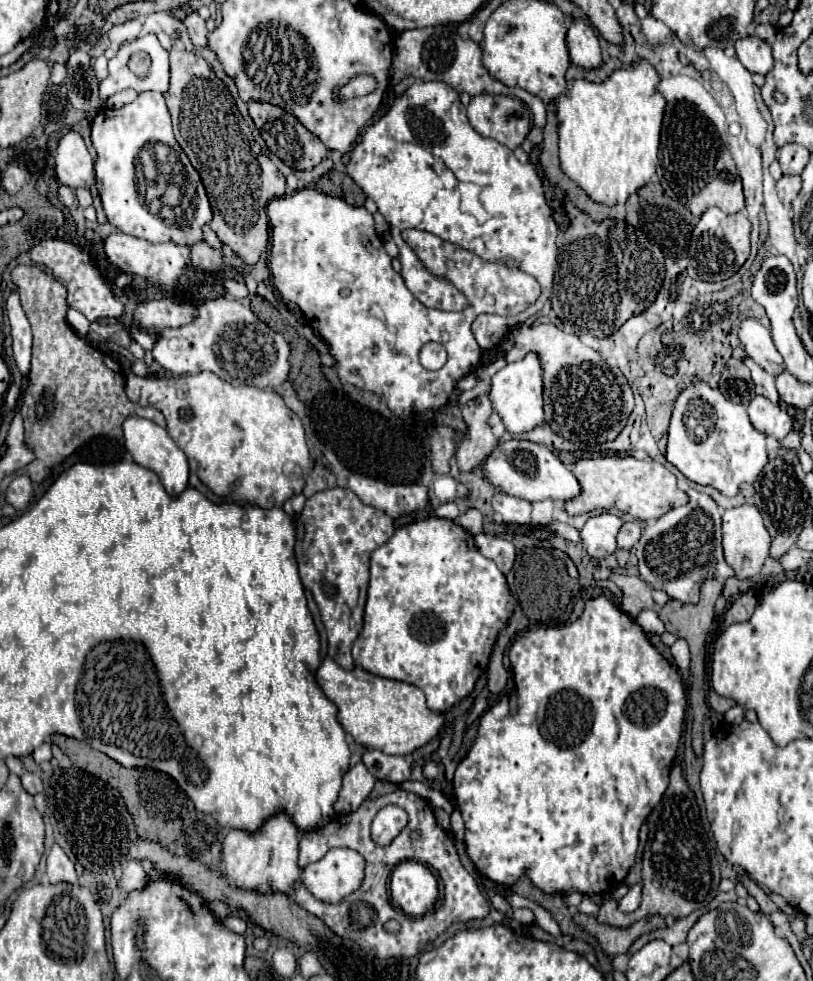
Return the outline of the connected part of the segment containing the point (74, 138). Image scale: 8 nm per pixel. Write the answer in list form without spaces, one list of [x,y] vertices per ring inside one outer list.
[[[78,132],[62,136],[56,152],[56,174],[60,184],[70,188],[88,188],[94,184],[92,156]]]

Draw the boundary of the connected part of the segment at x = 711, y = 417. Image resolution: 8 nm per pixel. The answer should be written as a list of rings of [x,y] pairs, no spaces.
[[[696,382],[684,390],[674,406],[666,460],[674,464],[688,480],[704,486],[714,486],[726,496],[736,496],[740,484],[752,484],[768,462],[766,436],[750,422],[746,408],[726,400],[720,390],[704,382]]]

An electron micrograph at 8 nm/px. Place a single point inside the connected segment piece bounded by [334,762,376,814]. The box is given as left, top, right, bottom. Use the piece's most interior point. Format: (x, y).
(357, 784)

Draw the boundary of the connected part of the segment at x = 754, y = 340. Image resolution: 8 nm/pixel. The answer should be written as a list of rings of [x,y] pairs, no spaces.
[[[744,320],[740,324],[740,342],[744,344],[744,350],[748,358],[752,358],[758,366],[762,366],[768,374],[778,376],[784,372],[784,362],[780,352],[776,350],[770,330],[762,326],[756,320]]]

